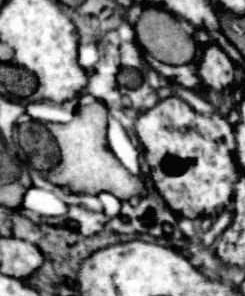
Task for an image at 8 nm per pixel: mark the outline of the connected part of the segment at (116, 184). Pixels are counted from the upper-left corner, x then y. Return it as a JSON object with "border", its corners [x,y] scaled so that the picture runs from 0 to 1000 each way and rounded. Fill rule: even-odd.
{"border":[[[335,321],[302,402],[286,416],[212,416],[196,429],[212,459],[237,476],[245,537],[237,557],[196,581],[196,608],[245,632],[278,632],[294,652],[400,659],[441,645],[490,679],[571,666],[588,645],[588,611],[539,591],[433,497],[433,355],[367,321]]]}

